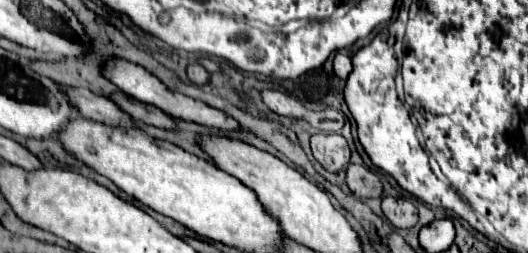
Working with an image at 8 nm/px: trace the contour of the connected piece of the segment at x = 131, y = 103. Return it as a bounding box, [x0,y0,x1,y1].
[112,94,176,130]

